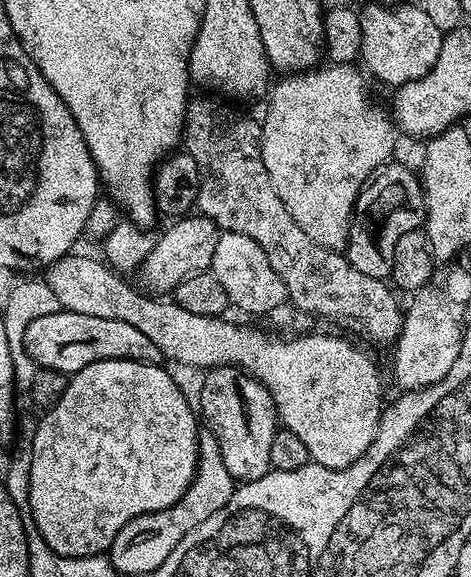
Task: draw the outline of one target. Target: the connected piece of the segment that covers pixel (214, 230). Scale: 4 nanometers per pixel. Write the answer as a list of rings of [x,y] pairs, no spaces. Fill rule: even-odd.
[[[201,213],[184,215],[175,218],[171,223],[174,224],[162,236],[159,234],[155,238],[154,248],[144,257],[136,271],[139,279],[137,282],[147,292],[158,297],[174,292],[176,285],[180,285],[180,281],[201,271],[210,270],[212,253],[216,253],[216,241],[220,234],[220,228]]]

